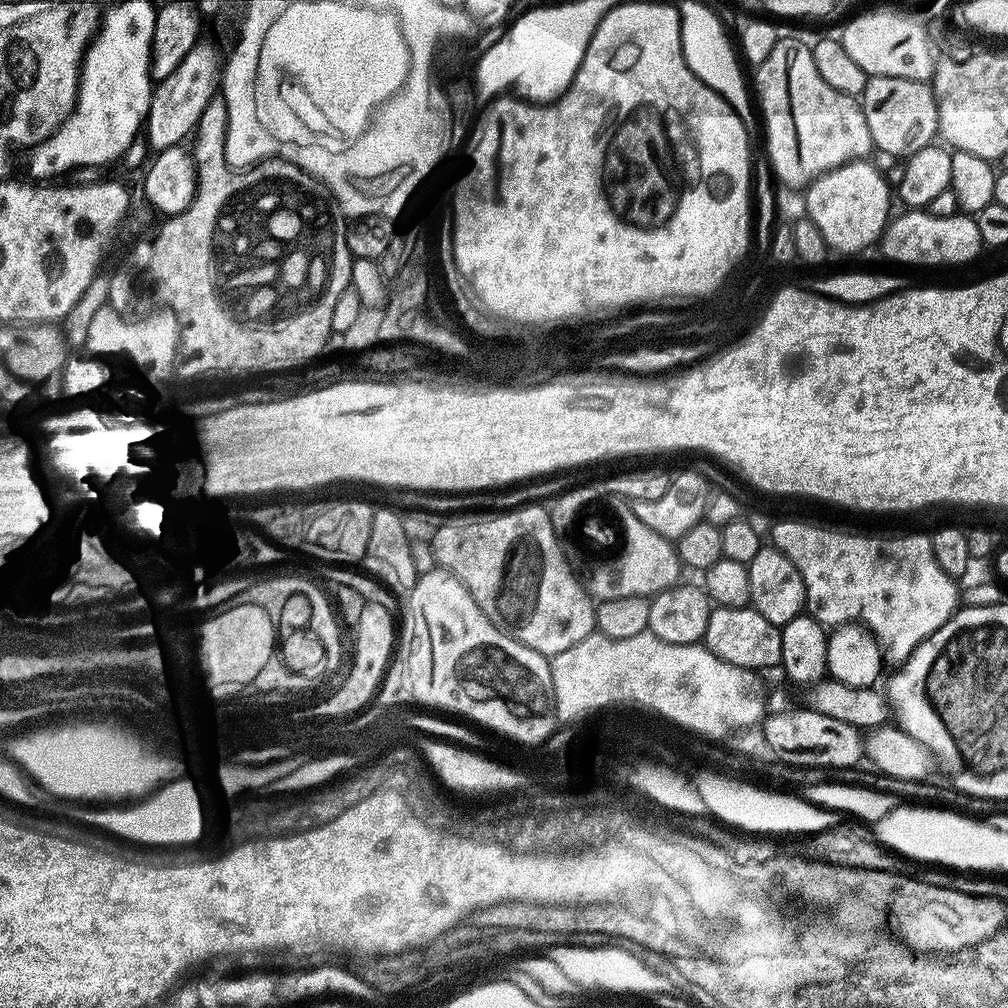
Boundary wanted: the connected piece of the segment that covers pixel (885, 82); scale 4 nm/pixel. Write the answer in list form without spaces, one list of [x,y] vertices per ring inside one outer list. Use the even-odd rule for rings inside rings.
[[[869,76],[864,87],[862,107],[873,145],[888,156],[913,156],[937,139],[936,95],[923,80]]]

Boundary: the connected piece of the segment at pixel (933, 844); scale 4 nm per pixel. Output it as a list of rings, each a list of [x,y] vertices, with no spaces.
[[[913,806],[910,809],[894,809],[886,818],[875,821],[874,836],[877,841],[888,840],[896,848],[914,856],[930,860],[943,860],[951,865],[972,866],[974,860],[959,852],[959,848],[975,845],[978,840],[989,839],[989,828],[983,826],[983,819],[961,814],[956,810],[945,810],[940,806]]]

